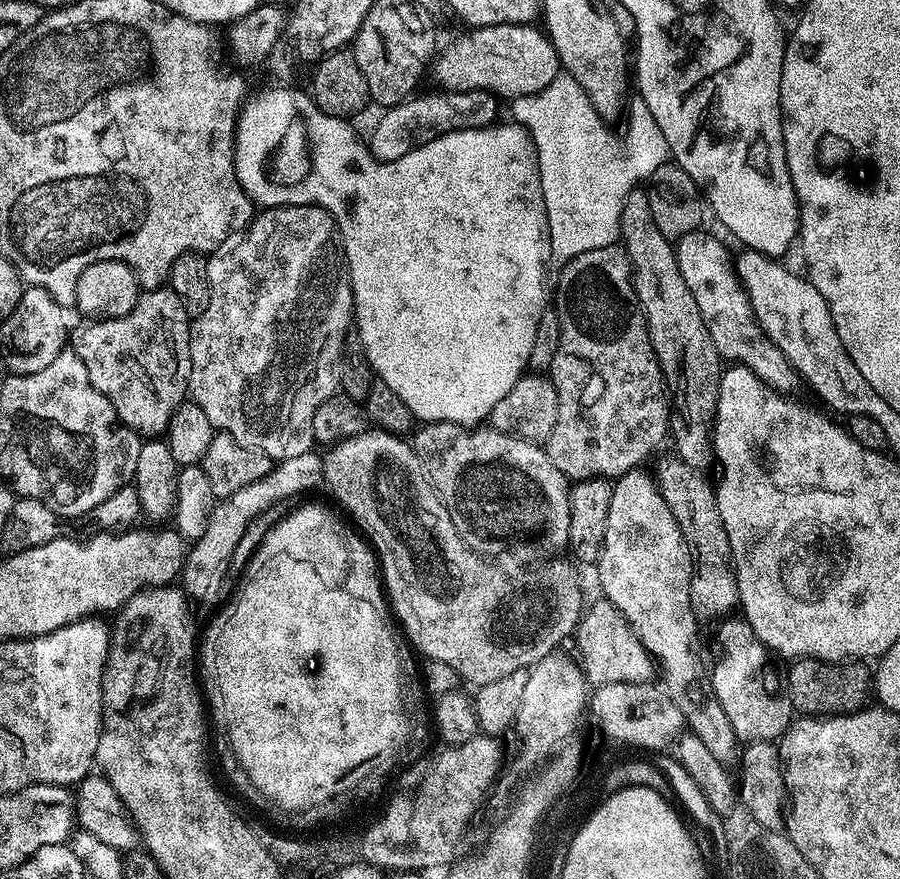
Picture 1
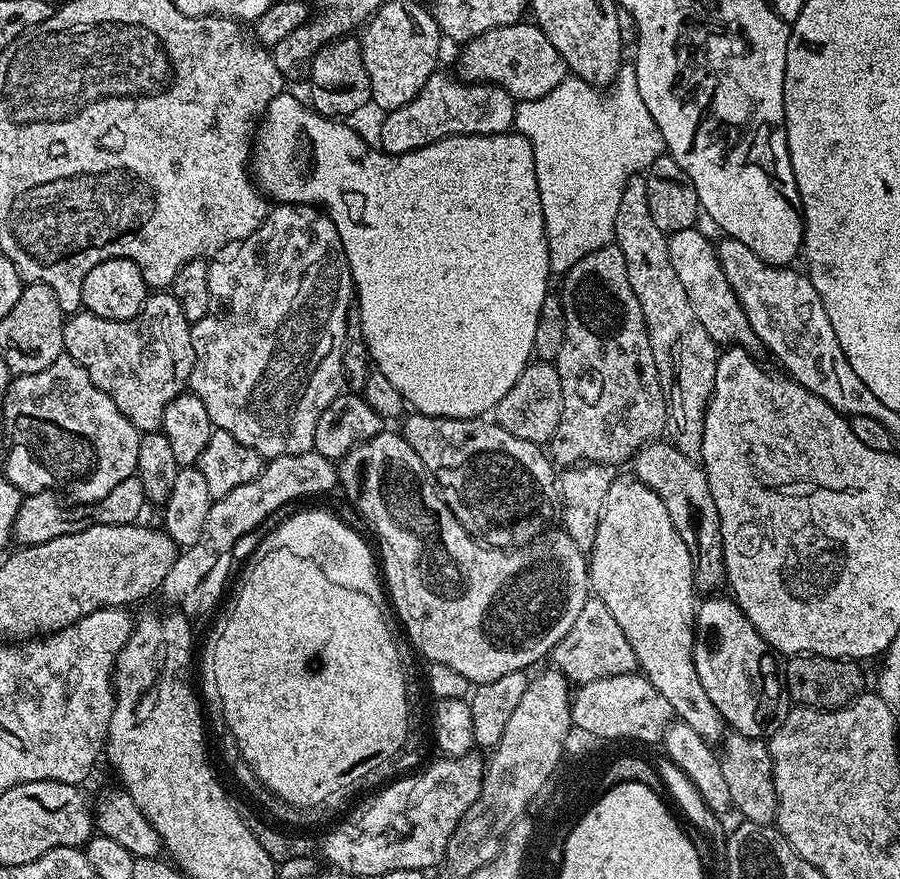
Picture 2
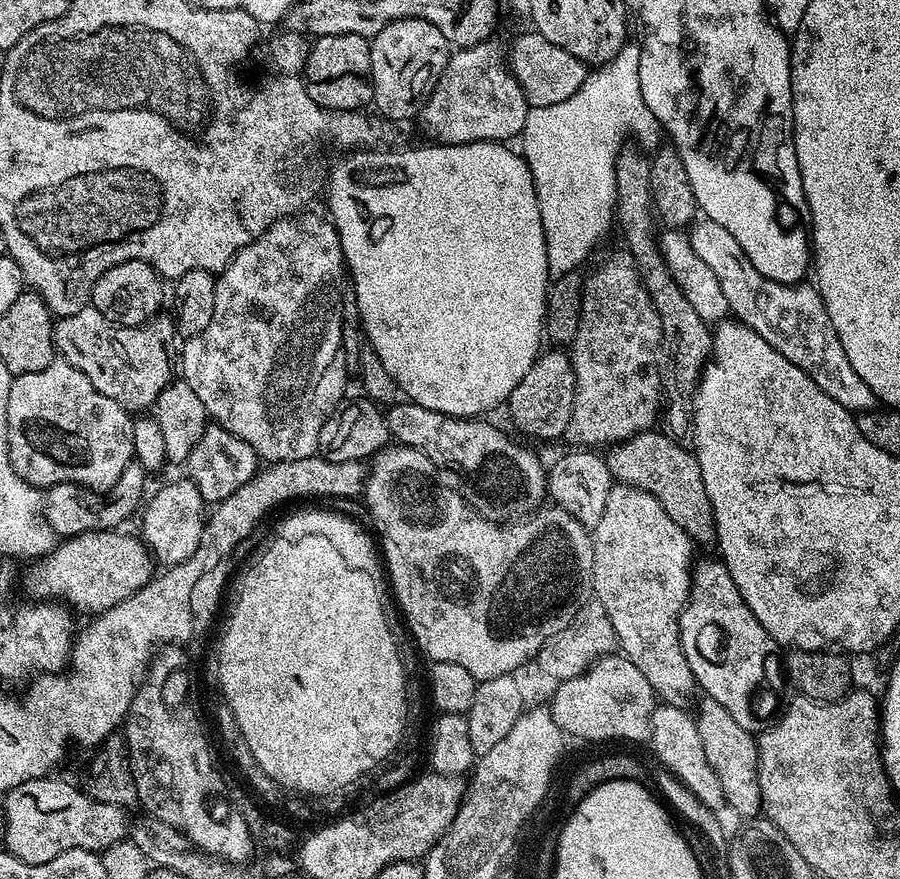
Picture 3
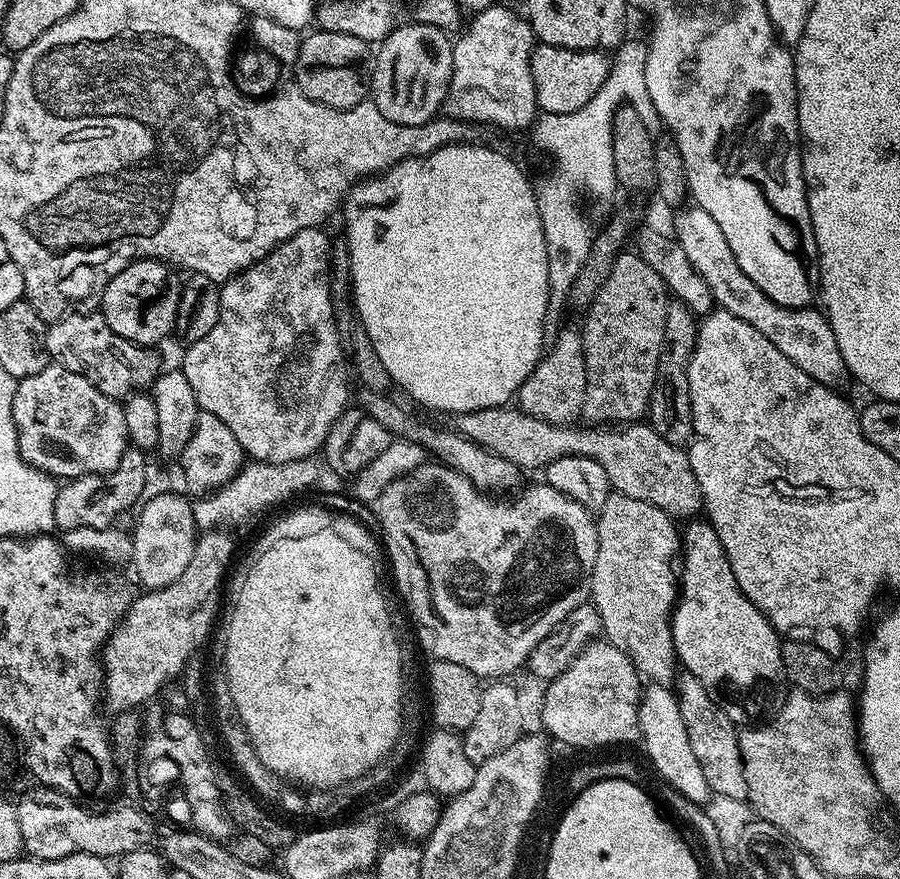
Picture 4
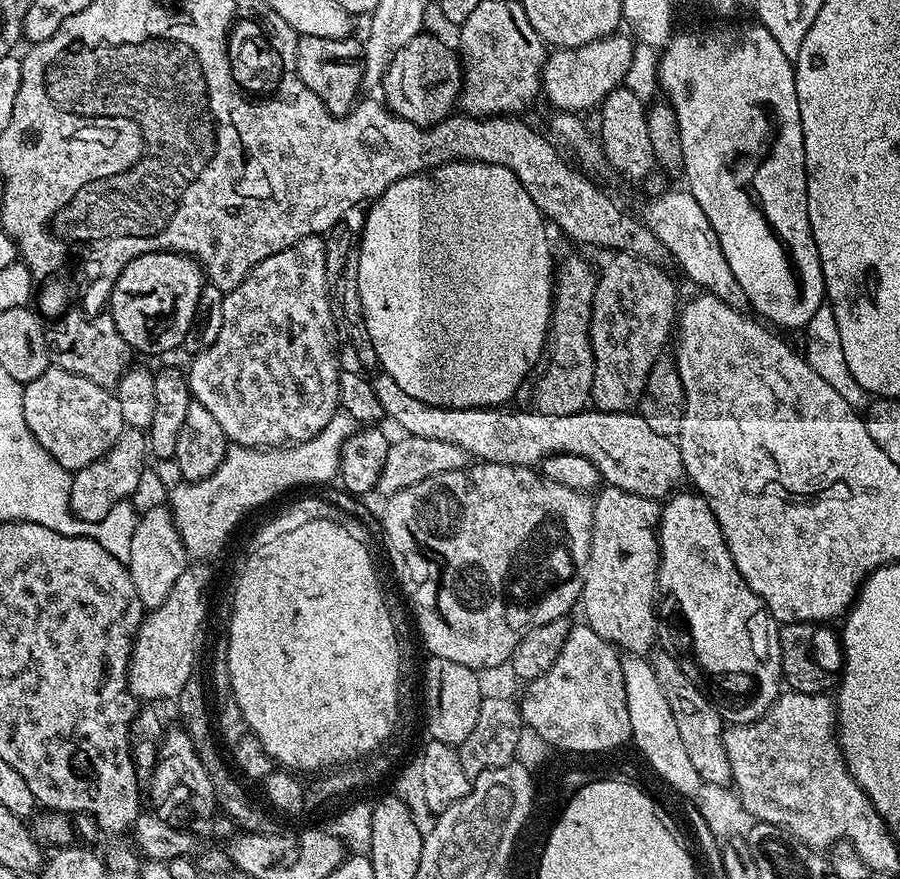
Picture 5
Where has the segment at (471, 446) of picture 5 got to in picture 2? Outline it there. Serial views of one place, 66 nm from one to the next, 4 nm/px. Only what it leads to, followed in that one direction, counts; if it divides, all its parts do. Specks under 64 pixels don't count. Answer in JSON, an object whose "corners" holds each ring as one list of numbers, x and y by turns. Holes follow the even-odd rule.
{"corners":[[653,442,636,453,630,464,631,471,658,498,674,522,674,530,682,534,682,542,693,552,692,569,696,572,696,587,708,594,711,588,725,583,724,547,722,526,718,518,718,506,714,506,714,494,710,494,710,482,703,467,693,457,682,454,671,442]]}

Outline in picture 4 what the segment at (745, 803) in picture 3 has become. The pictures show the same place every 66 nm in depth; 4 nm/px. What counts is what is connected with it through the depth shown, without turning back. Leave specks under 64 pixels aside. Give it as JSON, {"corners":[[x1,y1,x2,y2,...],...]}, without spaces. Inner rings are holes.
{"corners":[[681,671,674,681,674,691,676,701,682,710,682,722,686,722,686,735,690,737,690,746,694,749,694,755,698,758,698,763,702,766,702,775,706,777,706,782,712,788,715,795,726,795,727,798,747,801,748,787,746,786,746,774,744,773,744,759,740,753,740,732,732,719,724,713,714,702,714,698,694,678,694,674]]}

